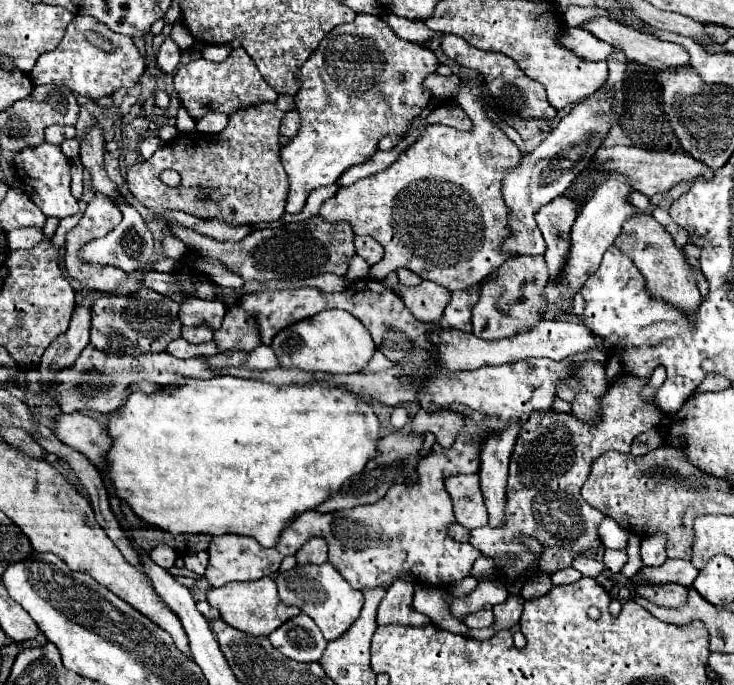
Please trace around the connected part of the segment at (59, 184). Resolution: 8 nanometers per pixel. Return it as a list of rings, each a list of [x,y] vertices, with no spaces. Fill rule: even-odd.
[[[40,143],[36,147],[26,147],[22,149],[16,157],[14,157],[14,169],[20,175],[22,181],[26,181],[24,185],[28,185],[32,189],[32,201],[38,205],[38,209],[46,215],[46,217],[56,217],[56,219],[64,219],[70,215],[76,215],[78,209],[78,201],[72,197],[70,193],[70,161],[68,157],[60,151],[58,145],[50,145],[50,143]]]

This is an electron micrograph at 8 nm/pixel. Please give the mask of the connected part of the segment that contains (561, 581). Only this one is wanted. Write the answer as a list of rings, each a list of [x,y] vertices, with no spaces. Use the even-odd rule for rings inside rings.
[[[572,567],[562,569],[562,571],[556,571],[556,573],[552,575],[554,585],[568,585],[568,583],[574,583],[574,581],[578,581],[578,579],[582,579],[582,575],[580,575],[576,569],[572,569]]]

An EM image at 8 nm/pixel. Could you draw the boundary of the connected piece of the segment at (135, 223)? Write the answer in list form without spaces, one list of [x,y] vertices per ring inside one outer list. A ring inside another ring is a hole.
[[[120,201],[120,207],[118,207],[124,215],[122,223],[112,229],[106,237],[102,239],[94,239],[90,241],[84,249],[82,249],[82,257],[84,261],[88,263],[100,263],[100,265],[114,265],[122,271],[126,271],[128,275],[136,275],[140,273],[142,269],[148,269],[152,259],[154,259],[154,239],[152,239],[152,233],[148,231],[144,219],[140,217],[140,213],[126,201]]]

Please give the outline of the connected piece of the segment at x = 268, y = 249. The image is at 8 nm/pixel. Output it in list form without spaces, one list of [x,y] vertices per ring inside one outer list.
[[[312,217],[302,223],[290,223],[280,229],[262,229],[252,231],[242,241],[212,241],[212,237],[204,237],[192,229],[184,229],[182,225],[168,225],[168,229],[182,239],[188,249],[196,249],[204,257],[218,259],[226,269],[240,275],[244,281],[268,281],[268,279],[286,280],[292,275],[299,279],[334,273],[346,275],[348,259],[354,255],[354,233],[346,223],[326,223],[320,217]]]

